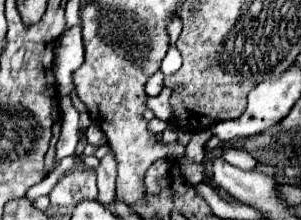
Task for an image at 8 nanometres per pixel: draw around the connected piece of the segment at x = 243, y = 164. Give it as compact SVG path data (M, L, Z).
M222 147L224 159L242 170L253 170L256 167L257 160L248 152L230 147Z

